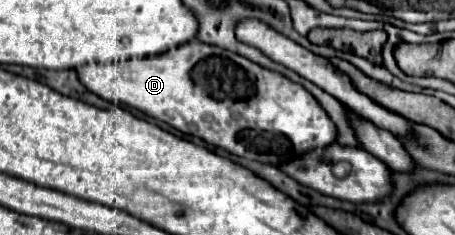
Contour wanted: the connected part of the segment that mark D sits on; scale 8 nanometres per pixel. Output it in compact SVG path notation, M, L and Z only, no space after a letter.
M197 40L177 46L177 50L169 50L169 54L159 54L153 58L131 58L125 62L81 66L77 74L81 74L81 82L89 86L89 92L97 94L99 98L131 106L183 134L191 134L207 144L219 146L229 154L273 166L289 162L307 150L327 146L335 142L337 136L337 130L325 110L301 84L295 84L277 72L265 70L263 66L257 66L239 54Z

